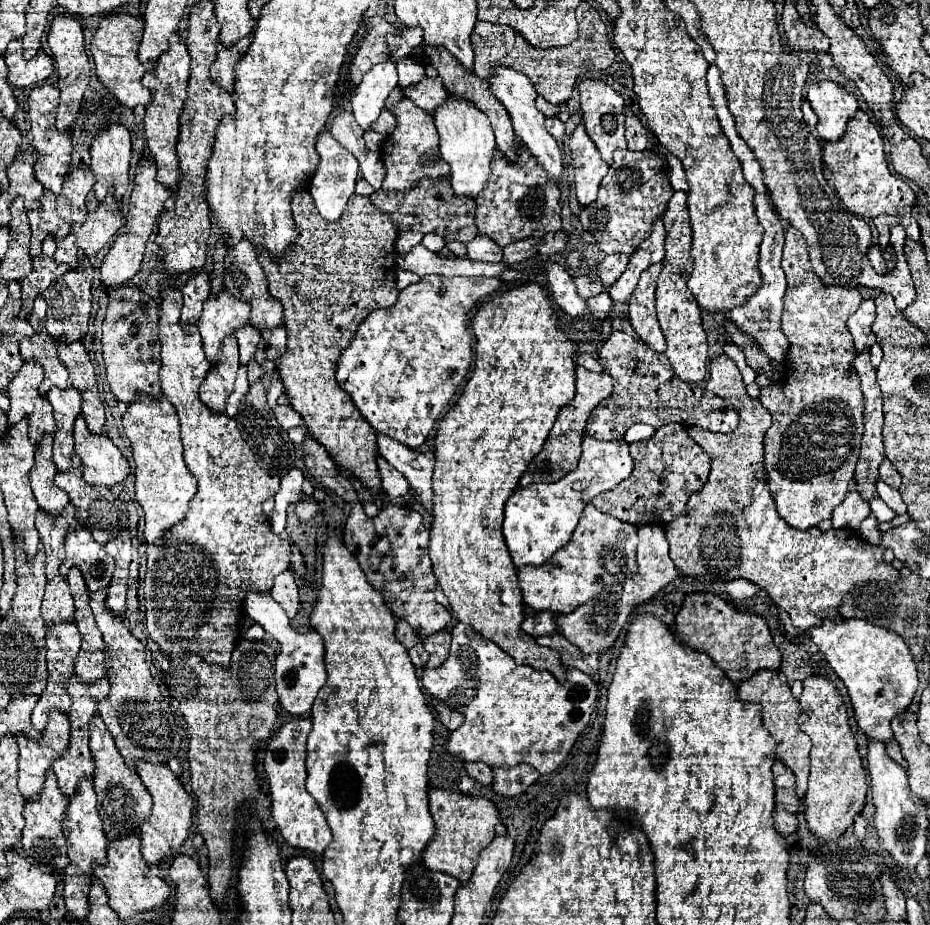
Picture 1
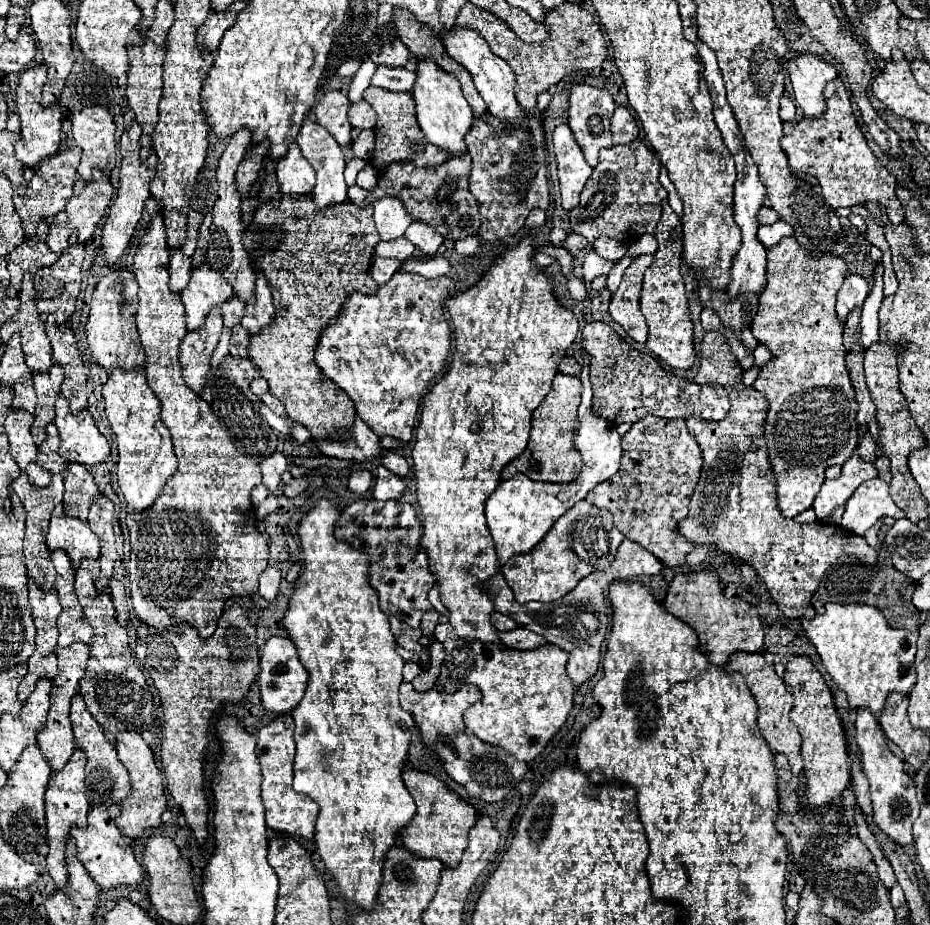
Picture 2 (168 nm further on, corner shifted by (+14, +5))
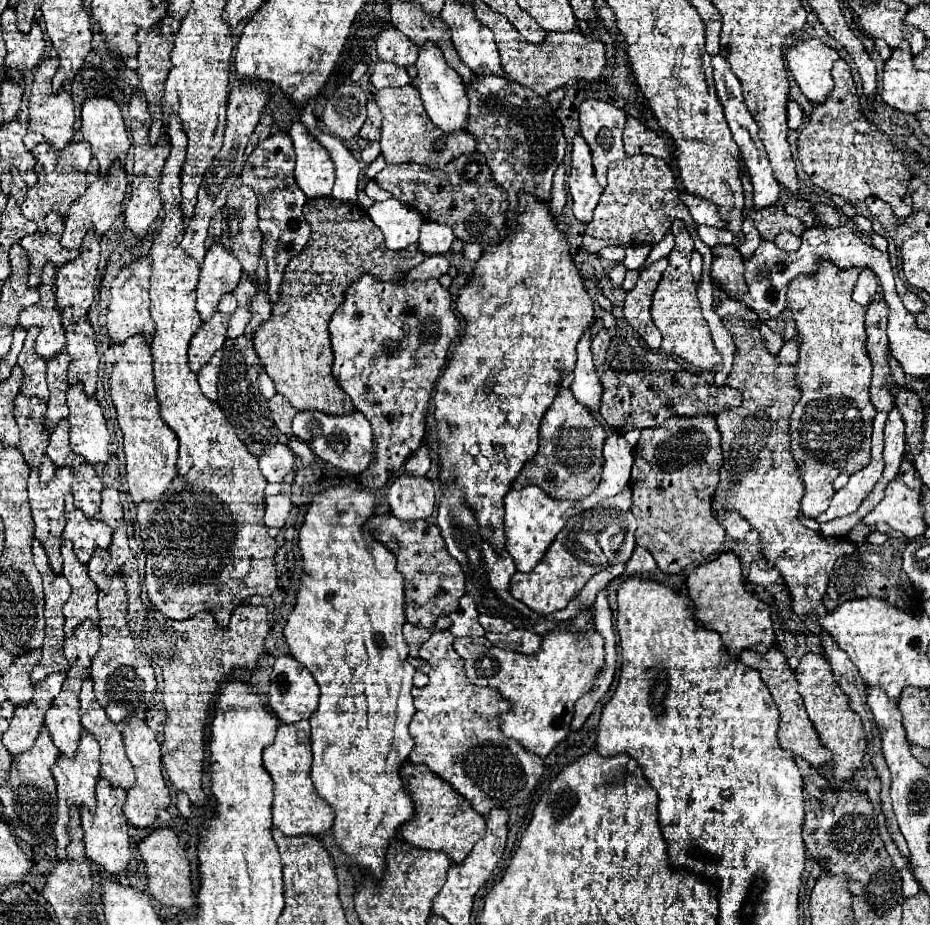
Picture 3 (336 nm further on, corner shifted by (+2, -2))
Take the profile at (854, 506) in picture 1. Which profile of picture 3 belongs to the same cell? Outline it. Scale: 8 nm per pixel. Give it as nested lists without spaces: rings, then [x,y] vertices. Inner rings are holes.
[[[877,413],[875,419],[873,419],[873,451],[871,451],[869,465],[863,467],[861,471],[853,473],[849,483],[843,489],[835,491],[835,497],[831,499],[831,507],[817,517],[819,523],[853,513],[861,505],[861,501],[873,491],[873,487],[881,481],[883,469],[885,469],[883,457],[881,457],[885,419],[887,419],[885,413]]]

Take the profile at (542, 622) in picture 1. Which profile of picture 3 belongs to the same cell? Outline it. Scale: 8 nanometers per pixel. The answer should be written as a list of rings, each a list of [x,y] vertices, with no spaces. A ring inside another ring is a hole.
[[[479,617],[479,623],[483,625],[483,629],[487,633],[511,633],[513,625],[509,625],[507,621],[501,621],[497,617]]]

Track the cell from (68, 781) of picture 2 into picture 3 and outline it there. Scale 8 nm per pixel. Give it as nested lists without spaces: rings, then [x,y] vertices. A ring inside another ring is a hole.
[[[91,733],[81,735],[81,745],[77,749],[77,755],[73,759],[61,755],[57,765],[53,767],[53,777],[57,783],[57,821],[55,821],[55,839],[57,839],[57,857],[65,861],[65,847],[69,845],[69,835],[67,835],[67,823],[69,823],[69,809],[95,809],[95,785],[99,779],[99,745]]]

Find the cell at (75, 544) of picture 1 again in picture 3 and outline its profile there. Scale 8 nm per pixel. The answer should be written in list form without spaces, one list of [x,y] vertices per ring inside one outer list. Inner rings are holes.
[[[71,495],[65,497],[65,511],[67,525],[63,531],[63,539],[73,543],[75,555],[87,565],[95,549],[109,549],[113,531],[103,521],[95,517],[85,517],[85,513],[73,505]]]

